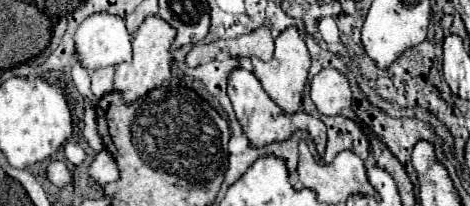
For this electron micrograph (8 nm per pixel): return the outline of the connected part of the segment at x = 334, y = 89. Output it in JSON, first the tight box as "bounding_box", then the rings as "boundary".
{"bounding_box":[311,68,351,116],"boundary":[[[323,68],[311,82],[311,100],[317,110],[327,116],[349,116],[351,108],[351,84],[335,68]]]}

